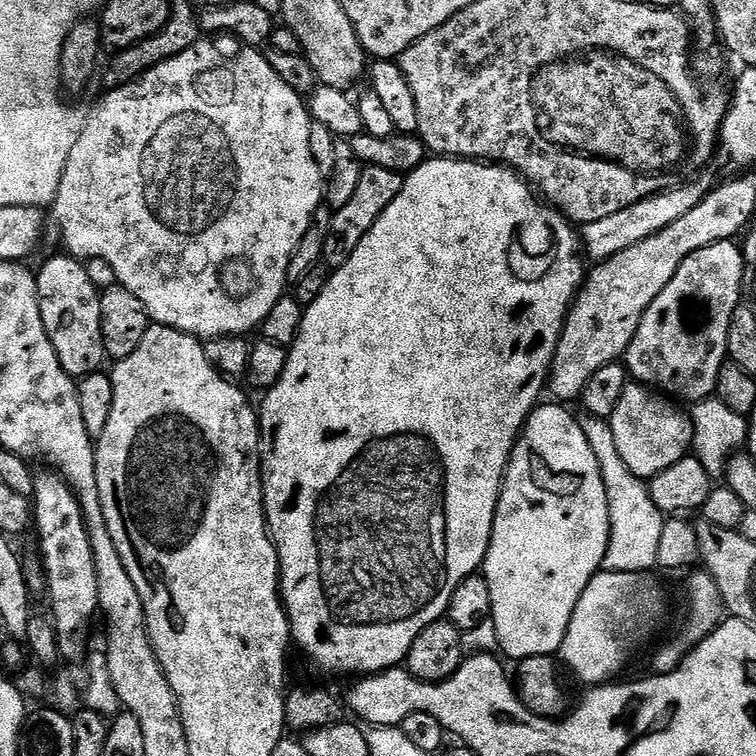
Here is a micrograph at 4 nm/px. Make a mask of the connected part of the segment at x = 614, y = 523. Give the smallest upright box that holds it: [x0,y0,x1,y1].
[580,415,658,573]

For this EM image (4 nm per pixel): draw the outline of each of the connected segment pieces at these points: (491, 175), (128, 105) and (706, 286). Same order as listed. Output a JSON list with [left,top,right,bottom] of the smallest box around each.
[[258,158,586,677],[50,42,326,342],[626,240,744,401]]

